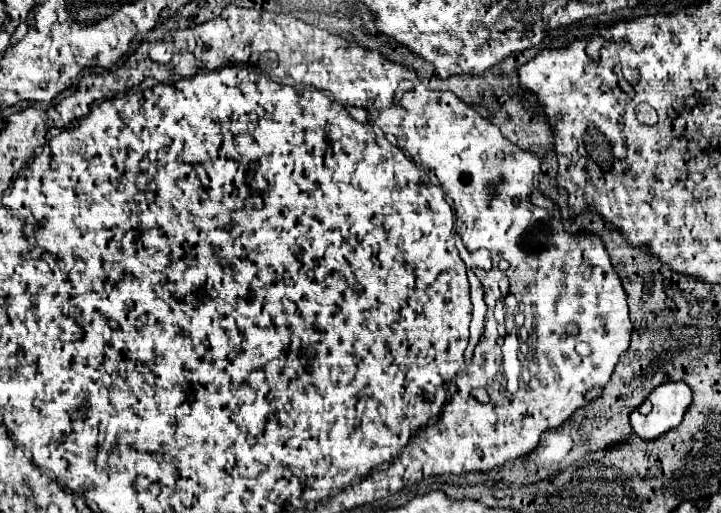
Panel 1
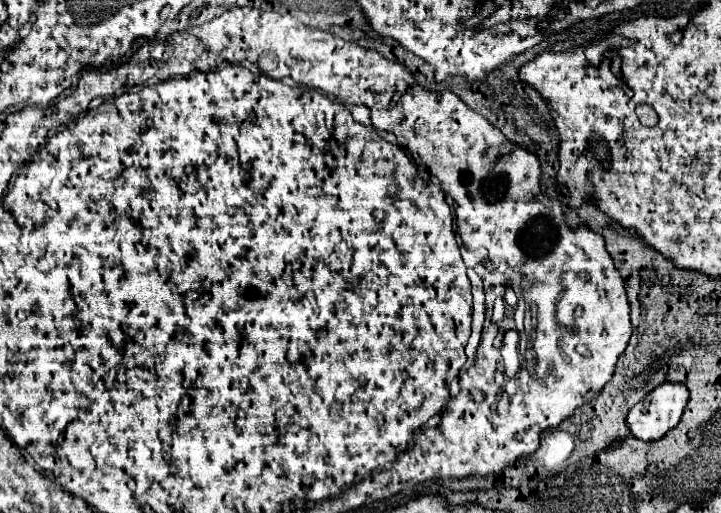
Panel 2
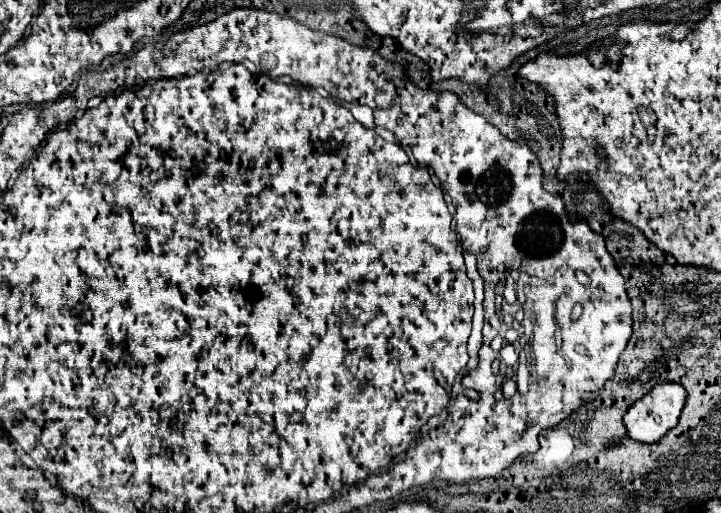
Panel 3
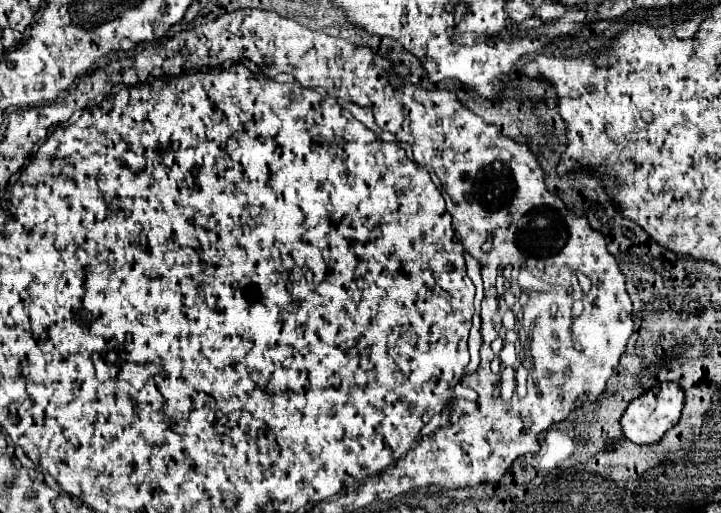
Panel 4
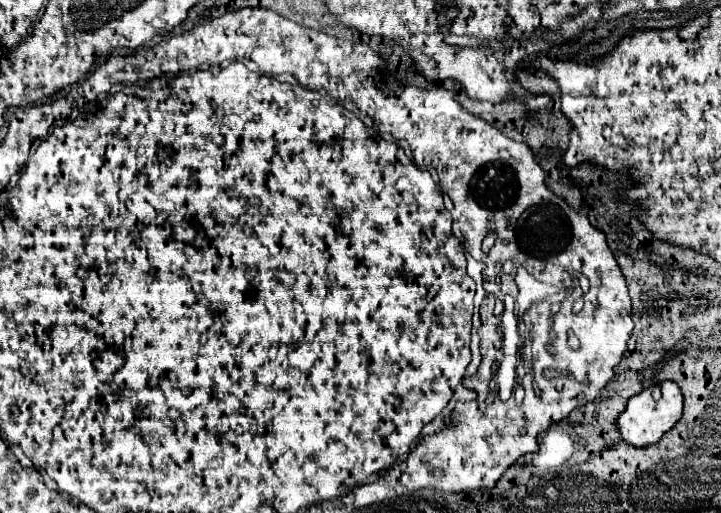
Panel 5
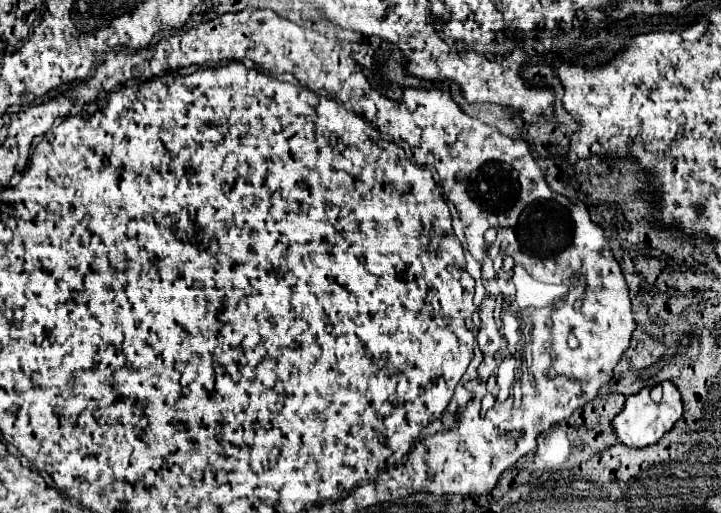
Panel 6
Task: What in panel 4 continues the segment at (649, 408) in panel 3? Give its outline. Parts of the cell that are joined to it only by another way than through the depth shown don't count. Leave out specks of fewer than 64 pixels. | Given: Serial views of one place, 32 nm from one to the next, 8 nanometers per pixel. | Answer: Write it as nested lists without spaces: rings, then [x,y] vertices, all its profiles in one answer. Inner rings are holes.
[[[662,382],[656,388],[648,390],[640,398],[632,400],[628,410],[622,416],[624,436],[636,444],[656,444],[676,422],[680,420],[680,412],[684,406],[684,390],[676,382]]]

